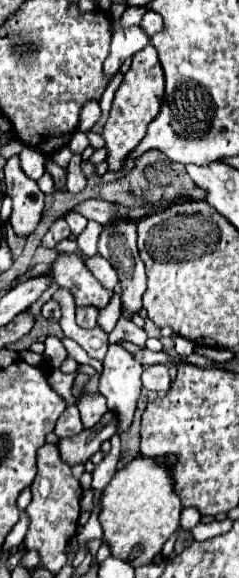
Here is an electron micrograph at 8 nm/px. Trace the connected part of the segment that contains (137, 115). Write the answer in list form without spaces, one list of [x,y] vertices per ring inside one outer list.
[[[149,45],[147,49],[135,53],[133,63],[129,67],[129,71],[125,73],[125,79],[121,83],[121,87],[115,93],[113,99],[113,107],[109,113],[109,121],[103,129],[103,137],[107,141],[107,149],[109,149],[109,171],[117,171],[125,165],[127,161],[127,153],[133,151],[139,141],[145,137],[147,133],[147,125],[155,119],[155,115],[161,109],[161,99],[163,99],[163,89],[165,89],[165,77],[163,77],[163,69],[159,65],[157,59],[157,51]]]

